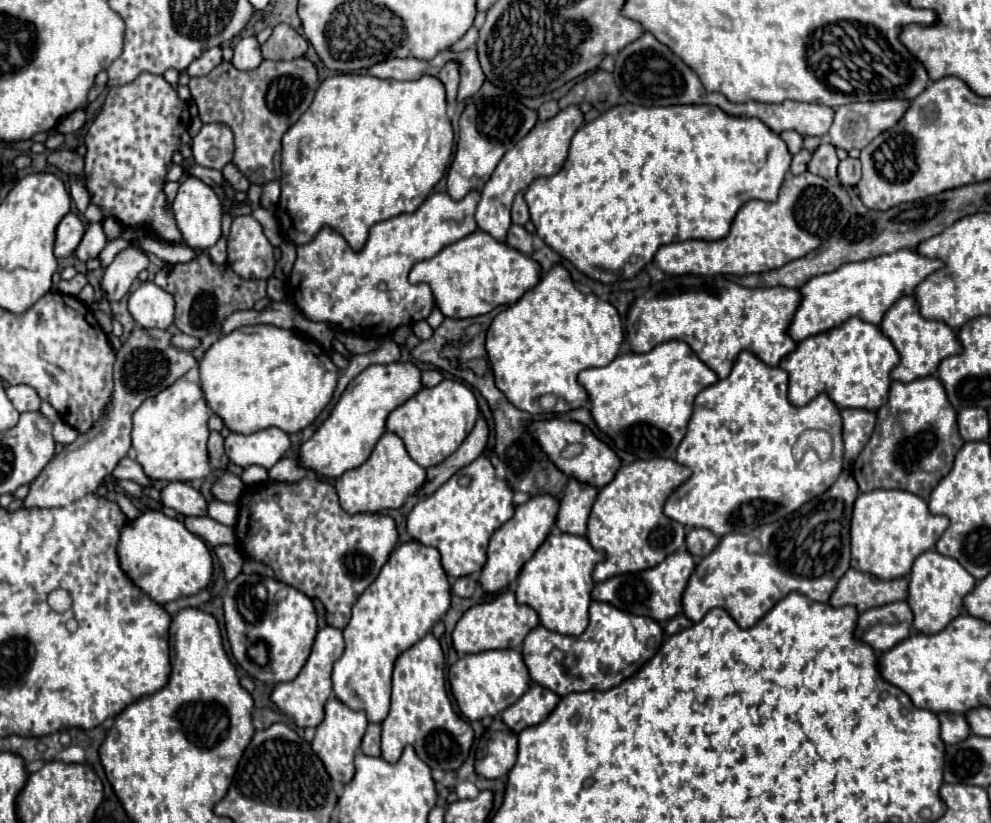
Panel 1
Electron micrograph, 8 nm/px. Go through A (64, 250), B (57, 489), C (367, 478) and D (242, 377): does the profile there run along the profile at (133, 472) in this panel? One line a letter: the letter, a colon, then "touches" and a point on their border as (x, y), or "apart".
A: apart
B: touches (116, 465)
C: apart
D: apart

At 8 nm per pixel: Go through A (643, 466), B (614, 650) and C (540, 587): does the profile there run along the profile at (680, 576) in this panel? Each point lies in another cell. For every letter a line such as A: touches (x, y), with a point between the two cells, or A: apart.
A: touches (640, 570)
B: touches (627, 611)
C: touches (591, 592)

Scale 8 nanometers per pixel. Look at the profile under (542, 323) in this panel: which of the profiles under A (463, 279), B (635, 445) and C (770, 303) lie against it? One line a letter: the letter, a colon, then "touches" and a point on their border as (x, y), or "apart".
A: touches (523, 295)
B: touches (587, 369)
C: touches (623, 332)

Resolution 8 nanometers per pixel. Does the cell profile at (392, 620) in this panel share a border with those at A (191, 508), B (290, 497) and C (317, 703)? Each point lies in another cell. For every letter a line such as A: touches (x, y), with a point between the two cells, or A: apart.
A: apart
B: touches (368, 586)
C: touches (335, 661)

